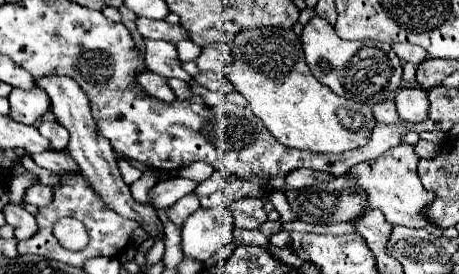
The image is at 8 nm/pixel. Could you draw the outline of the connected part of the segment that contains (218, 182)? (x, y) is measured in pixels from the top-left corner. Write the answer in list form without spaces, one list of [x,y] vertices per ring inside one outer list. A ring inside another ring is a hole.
[[[215,171],[207,181],[203,181],[203,183],[199,183],[199,185],[197,185],[195,193],[197,193],[199,197],[209,195],[209,193],[217,193],[219,189],[223,189],[223,187],[225,187],[225,183],[227,183],[227,179],[223,179],[223,175],[219,175],[219,171]]]

